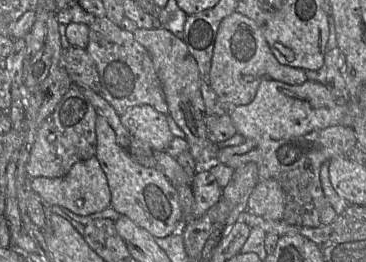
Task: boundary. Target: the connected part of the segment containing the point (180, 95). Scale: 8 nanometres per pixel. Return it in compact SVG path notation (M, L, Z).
M138 28L132 33L135 40L151 56L157 77L164 92L169 114L186 135L189 152L196 162L195 172L209 171L210 167L217 161L217 155L214 154L217 146L207 136L205 105L201 94L199 70L195 59L189 53L184 42L164 28Z

